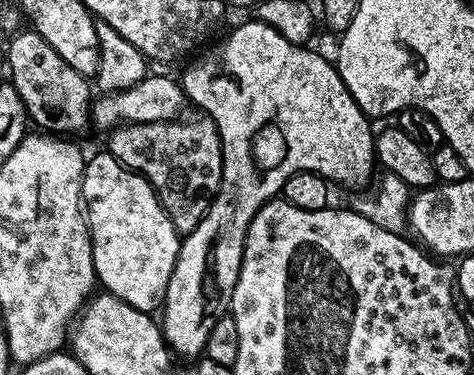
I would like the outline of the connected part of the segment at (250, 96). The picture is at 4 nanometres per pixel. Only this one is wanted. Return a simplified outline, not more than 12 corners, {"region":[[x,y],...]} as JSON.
{"region":[[256,18],[193,61],[221,186],[180,239],[163,338],[204,355],[249,222],[293,174],[363,190],[372,121]]}

